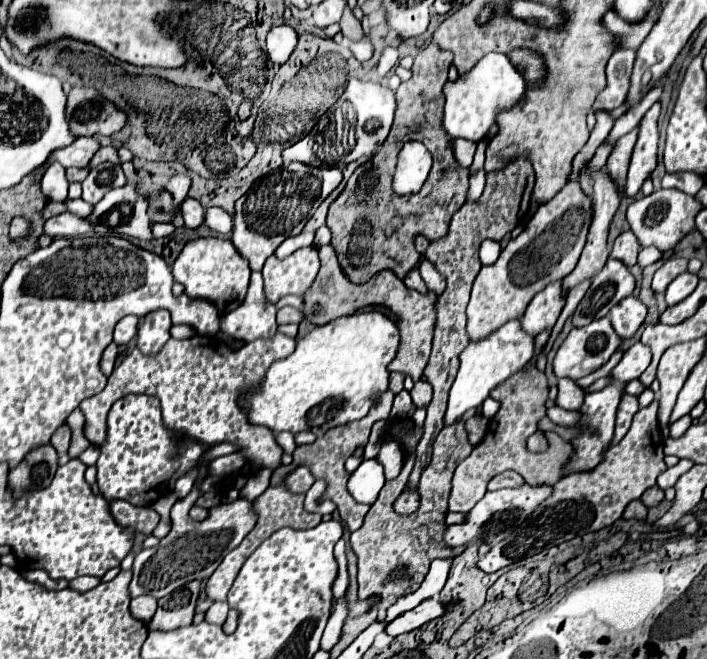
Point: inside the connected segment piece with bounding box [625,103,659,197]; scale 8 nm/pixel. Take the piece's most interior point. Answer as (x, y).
(644, 158)

